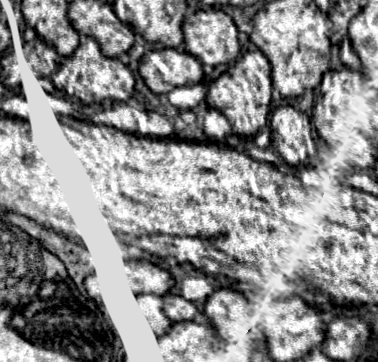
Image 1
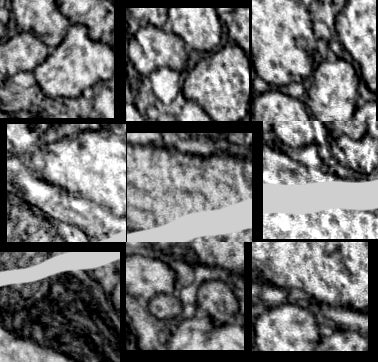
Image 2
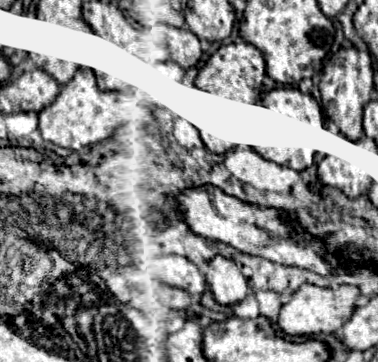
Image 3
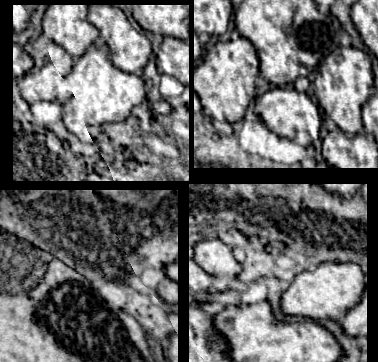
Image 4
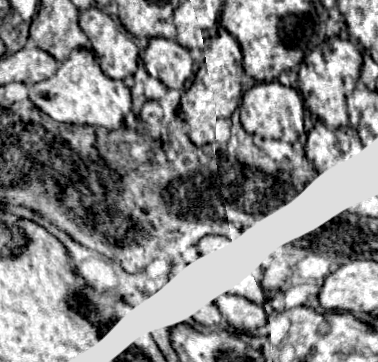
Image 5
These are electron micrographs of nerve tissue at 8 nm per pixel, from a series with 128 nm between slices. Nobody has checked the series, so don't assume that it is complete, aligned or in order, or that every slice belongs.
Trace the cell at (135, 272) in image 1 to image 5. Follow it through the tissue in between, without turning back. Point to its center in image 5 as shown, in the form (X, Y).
(243, 315)

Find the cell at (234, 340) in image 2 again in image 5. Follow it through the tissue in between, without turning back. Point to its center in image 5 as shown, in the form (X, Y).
(329, 341)

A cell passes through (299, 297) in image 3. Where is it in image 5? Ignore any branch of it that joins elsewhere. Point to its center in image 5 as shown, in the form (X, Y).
(360, 286)

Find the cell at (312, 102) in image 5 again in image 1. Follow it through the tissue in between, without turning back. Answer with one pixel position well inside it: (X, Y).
(336, 110)

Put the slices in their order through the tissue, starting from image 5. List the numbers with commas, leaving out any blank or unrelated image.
5, 4, 3, 2, 1

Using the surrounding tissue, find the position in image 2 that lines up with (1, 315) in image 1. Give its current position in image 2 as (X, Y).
(8, 320)

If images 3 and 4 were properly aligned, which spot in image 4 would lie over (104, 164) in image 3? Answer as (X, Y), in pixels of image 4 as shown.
(115, 142)

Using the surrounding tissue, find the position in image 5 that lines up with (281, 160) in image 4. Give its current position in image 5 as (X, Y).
(269, 155)

